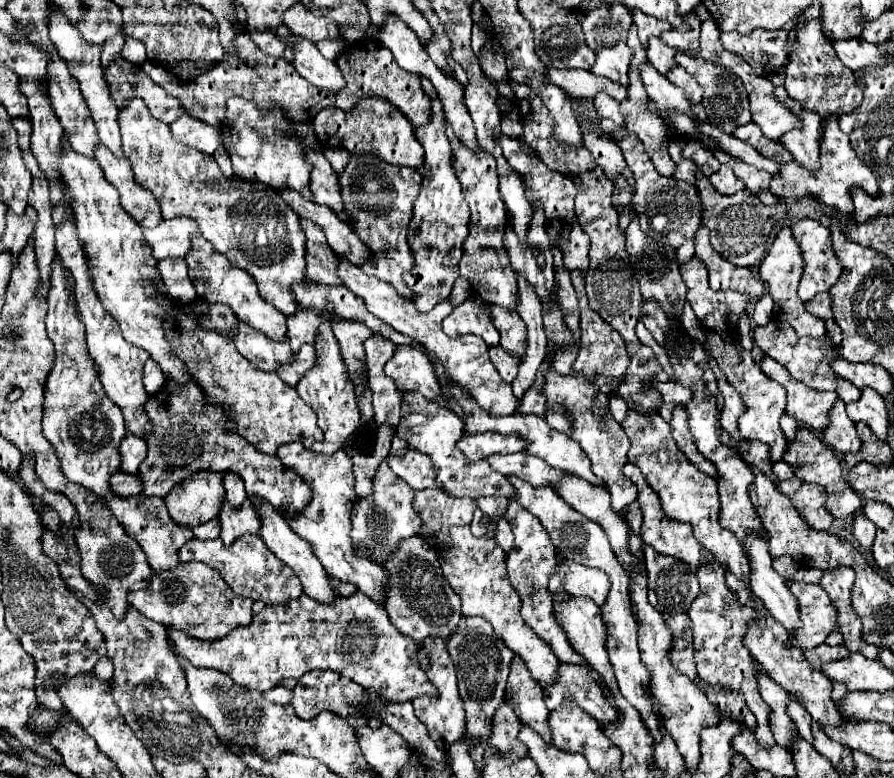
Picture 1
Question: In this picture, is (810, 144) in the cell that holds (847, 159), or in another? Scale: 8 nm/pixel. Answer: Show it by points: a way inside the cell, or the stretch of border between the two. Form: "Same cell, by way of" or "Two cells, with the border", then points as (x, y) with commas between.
Two cells, with the border (794, 161), (797, 161), (803, 168), (809, 170), (816, 170), (820, 168), (819, 158), (821, 153), (822, 136), (821, 116)

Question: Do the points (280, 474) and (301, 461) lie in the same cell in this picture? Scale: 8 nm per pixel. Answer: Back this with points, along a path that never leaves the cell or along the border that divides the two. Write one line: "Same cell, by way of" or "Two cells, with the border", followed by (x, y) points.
Two cells, with the border (277, 456), (284, 462), (284, 465), (295, 469), (296, 473), (299, 473), (304, 478), (304, 481), (311, 485), (311, 488)

